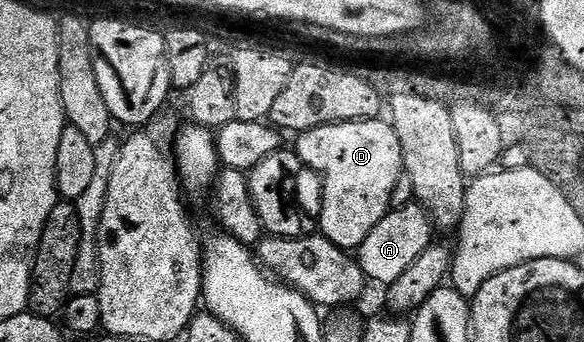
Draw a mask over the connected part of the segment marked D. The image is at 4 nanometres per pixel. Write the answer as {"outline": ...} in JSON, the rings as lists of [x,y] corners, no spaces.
{"outline":[[[374,119],[372,121],[344,121],[338,125],[324,125],[323,127],[315,127],[308,129],[307,132],[300,134],[296,138],[295,152],[301,160],[302,166],[306,170],[314,169],[321,176],[321,229],[320,236],[326,237],[331,243],[335,243],[339,248],[346,251],[355,251],[363,243],[363,239],[367,239],[367,235],[371,235],[371,231],[377,226],[386,213],[390,210],[392,192],[395,191],[396,184],[399,183],[403,174],[405,164],[403,163],[403,155],[399,147],[399,135],[395,135],[392,124],[385,119]]]}

